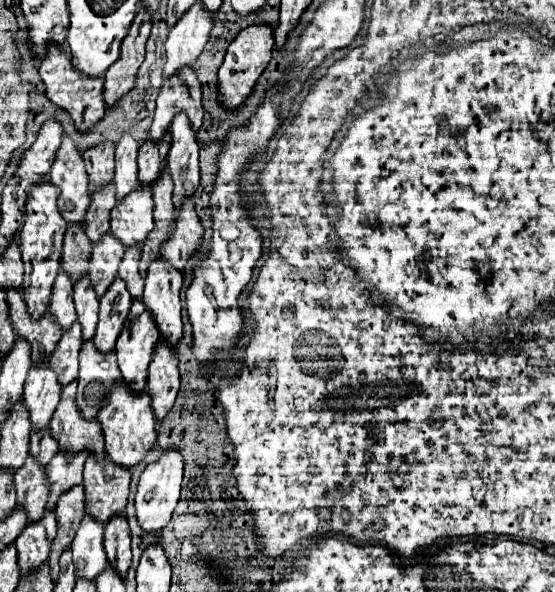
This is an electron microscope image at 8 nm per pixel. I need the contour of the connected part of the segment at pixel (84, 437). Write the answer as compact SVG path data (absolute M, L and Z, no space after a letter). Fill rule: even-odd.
M75 381L69 383L61 393L61 403L57 405L57 411L53 413L53 419L49 423L51 437L59 443L61 451L69 453L81 453L89 451L97 459L103 457L103 439L101 439L101 427L97 419L89 423L87 419L79 419L73 407L73 395L75 395Z

